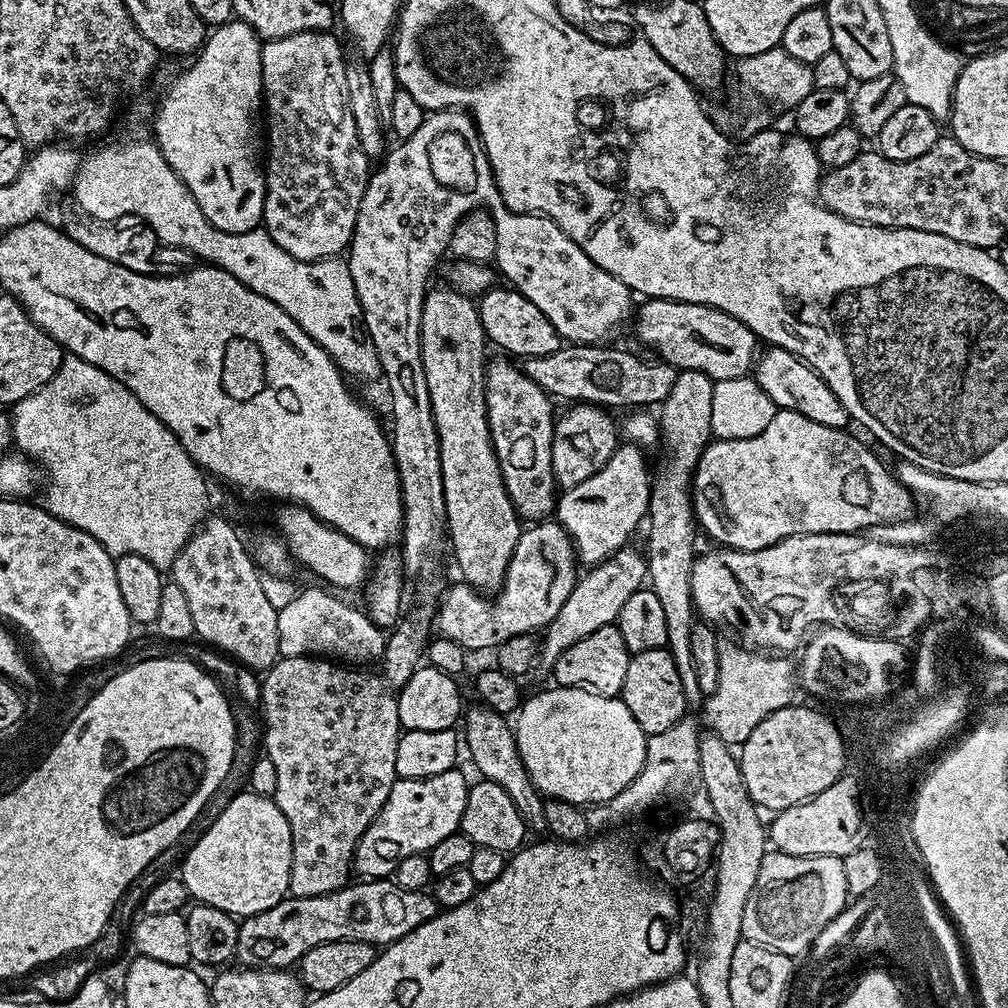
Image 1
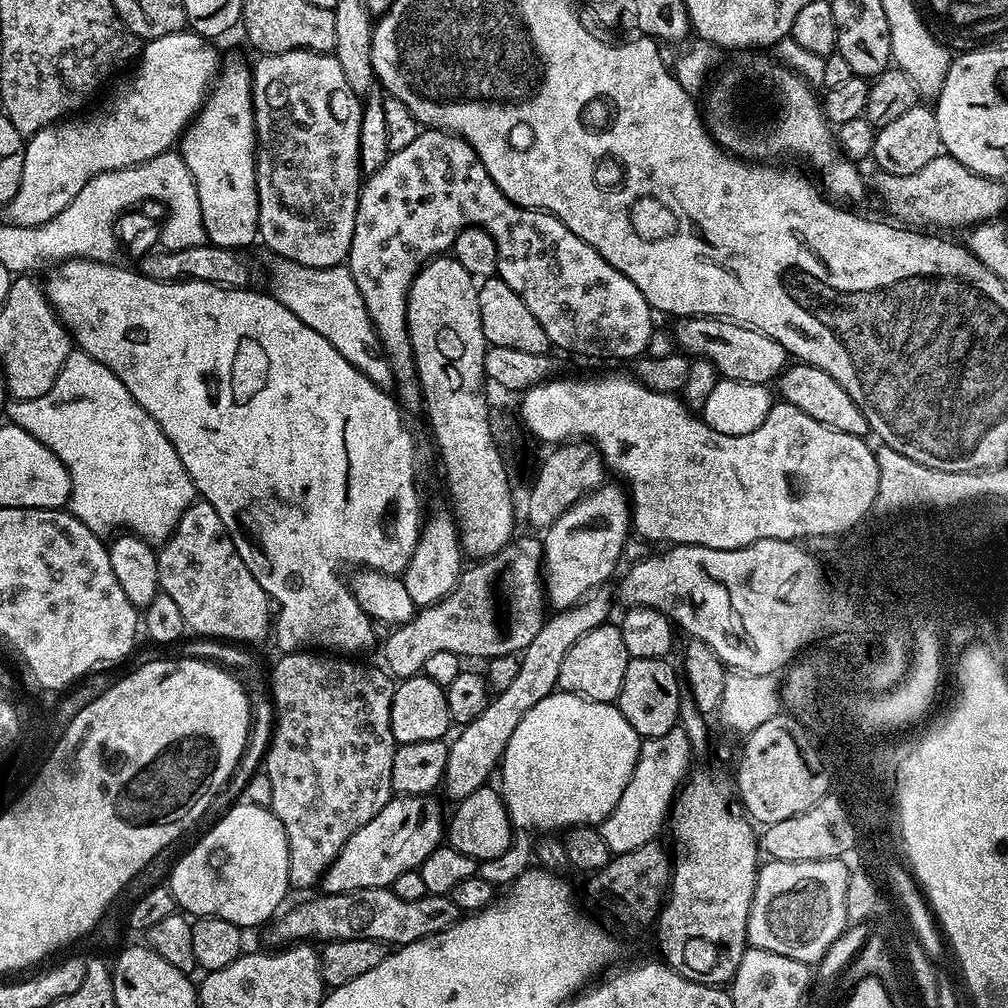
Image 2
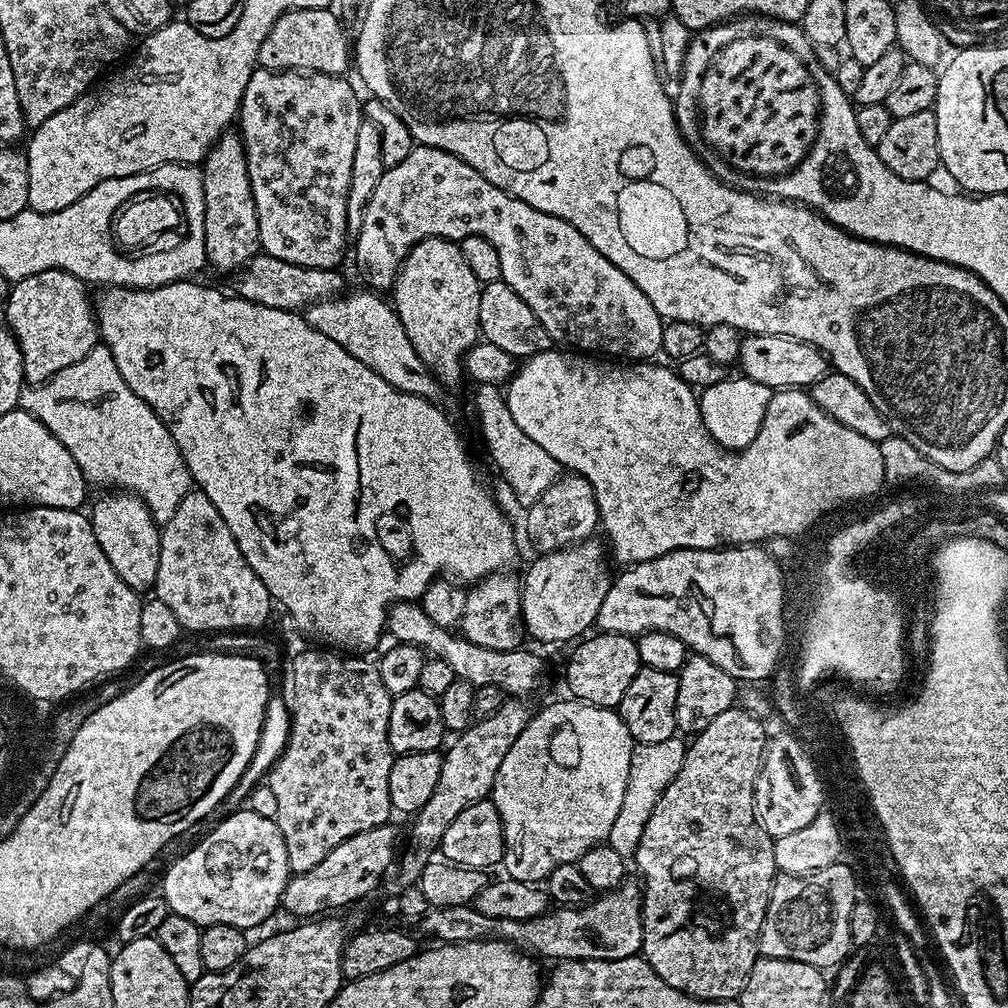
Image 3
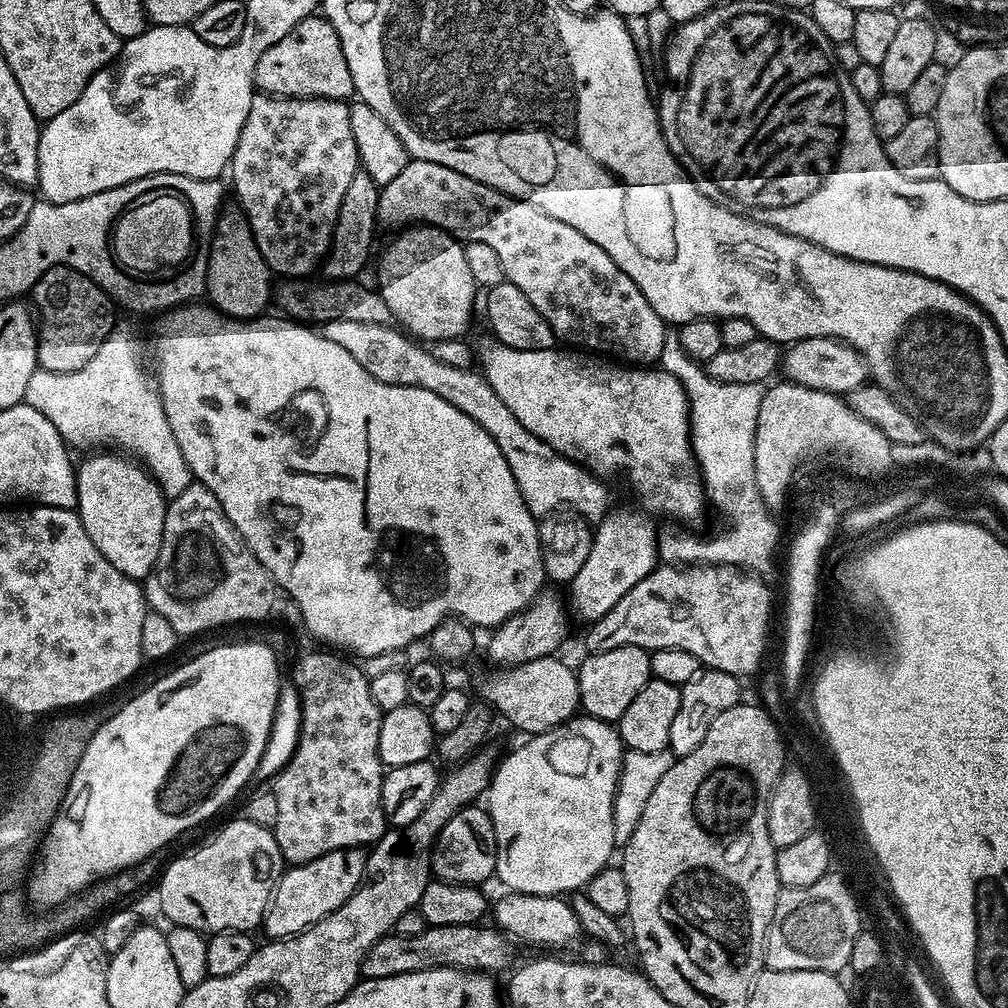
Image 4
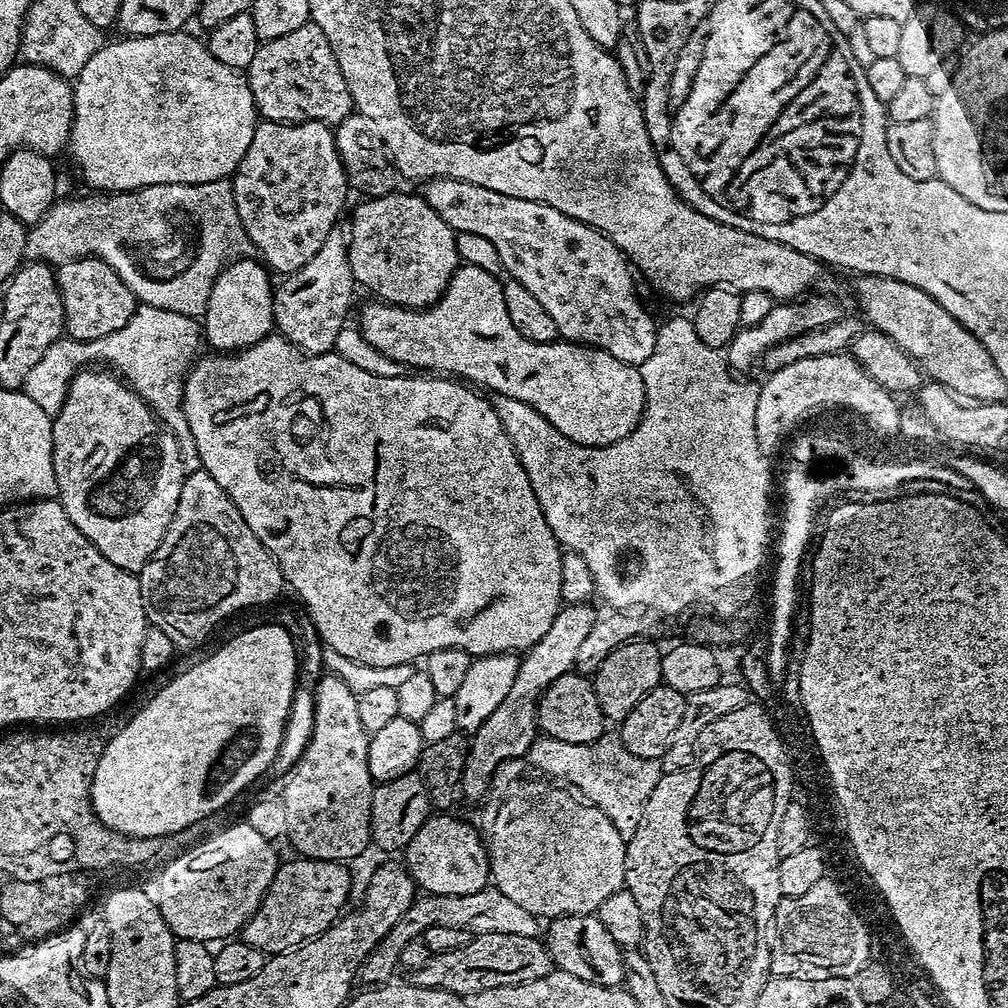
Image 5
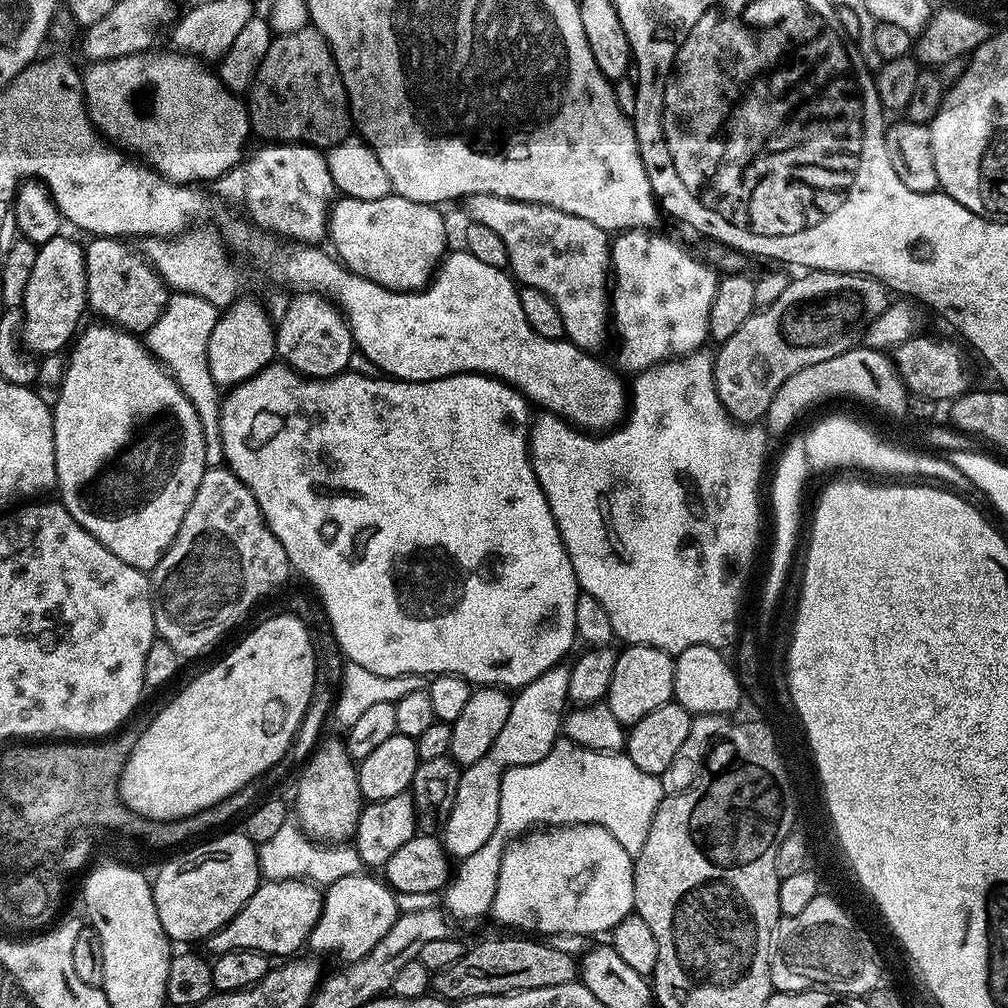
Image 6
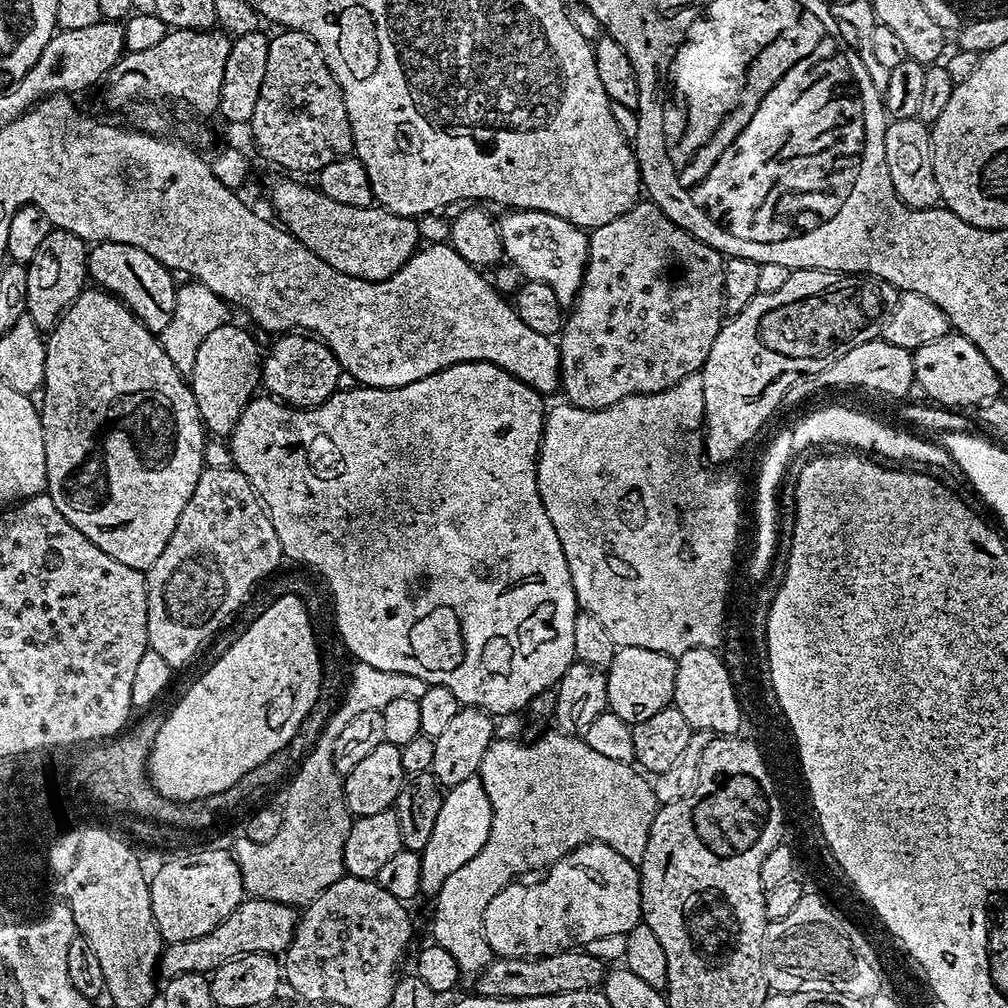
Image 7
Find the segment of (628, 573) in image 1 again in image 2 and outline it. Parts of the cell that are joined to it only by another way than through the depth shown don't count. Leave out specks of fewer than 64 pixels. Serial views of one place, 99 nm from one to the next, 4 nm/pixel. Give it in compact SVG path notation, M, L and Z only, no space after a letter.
M597 590L578 601L573 608L561 608L552 614L556 616L549 615L545 619L542 630L534 634L530 646L526 646L519 657L520 665L514 682L506 690L495 693L489 699L486 710L482 710L482 714L474 718L474 722L463 725L457 731L460 733L451 737L442 792L445 792L452 802L465 800L470 794L474 794L474 790L489 783L488 775L497 771L518 722L526 718L526 710L530 710L530 706L538 706L542 698L557 691L558 670L570 646L574 646L574 642L578 642L582 634L590 634L590 630L609 623L608 611L611 608L612 604L604 590Z

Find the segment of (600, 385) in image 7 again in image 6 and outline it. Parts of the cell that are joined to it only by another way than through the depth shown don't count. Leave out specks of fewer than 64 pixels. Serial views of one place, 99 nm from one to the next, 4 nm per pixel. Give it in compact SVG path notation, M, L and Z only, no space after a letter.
M629 230L619 233L610 244L610 268L614 273L614 314L618 316L624 344L632 348L632 356L640 370L661 363L668 355L683 355L705 347L707 316L716 297L718 283L718 276L708 272L707 266L699 264L694 257L684 256L683 250L676 248L674 241L659 240L648 234L644 230Z

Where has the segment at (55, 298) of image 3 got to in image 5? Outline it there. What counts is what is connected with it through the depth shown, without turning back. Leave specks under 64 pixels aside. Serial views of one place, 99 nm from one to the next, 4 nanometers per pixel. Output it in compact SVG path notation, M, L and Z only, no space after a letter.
M96 256L68 260L55 269L56 285L62 298L64 330L71 339L87 342L106 338L114 330L122 330L136 313L138 301L128 288L125 278L114 274L106 262Z

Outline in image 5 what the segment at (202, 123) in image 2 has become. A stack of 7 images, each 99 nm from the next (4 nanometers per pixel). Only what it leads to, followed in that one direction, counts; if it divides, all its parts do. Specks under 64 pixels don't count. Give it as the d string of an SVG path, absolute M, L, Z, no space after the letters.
M256 258L234 260L221 268L202 317L203 339L212 347L209 349L220 354L235 354L251 348L258 341L265 340L274 328L274 284L268 281L269 269Z

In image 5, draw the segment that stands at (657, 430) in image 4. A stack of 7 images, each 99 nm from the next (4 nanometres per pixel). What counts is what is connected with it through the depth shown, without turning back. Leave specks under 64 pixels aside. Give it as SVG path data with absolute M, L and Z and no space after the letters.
M464 264L457 268L456 273L452 276L452 280L448 283L448 288L445 290L444 295L440 297L436 304L427 310L397 310L387 302L372 303L376 304L368 304L361 310L358 327L363 332L366 342L370 342L370 346L374 346L374 350L386 354L386 358L398 362L405 369L423 370L428 374L447 374L449 377L459 378L469 385L481 384L482 387L489 388L492 392L497 392L497 397L522 402L526 406L533 408L538 415L544 418L548 425L550 425L551 431L562 434L565 440L579 444L582 448L610 448L620 440L625 440L634 431L636 424L640 420L640 416L644 412L644 383L642 382L639 371L633 365L619 364L617 360L612 359L612 355L608 352L599 350L589 351L584 346L563 346L564 348L560 348L561 346L557 346L556 344L535 344L526 338L522 338L514 330L514 324L510 322L510 316L506 314L503 283L497 277L486 274L484 270L478 270L476 266Z

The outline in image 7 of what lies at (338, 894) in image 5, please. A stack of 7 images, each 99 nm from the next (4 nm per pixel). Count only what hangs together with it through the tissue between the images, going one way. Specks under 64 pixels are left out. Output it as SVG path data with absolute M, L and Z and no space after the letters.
M259 898L245 899L210 934L202 938L190 938L177 944L168 944L162 952L162 968L168 976L177 976L187 972L211 974L228 960L246 952L266 952L283 954L288 951L296 933L298 912L291 904L277 900Z

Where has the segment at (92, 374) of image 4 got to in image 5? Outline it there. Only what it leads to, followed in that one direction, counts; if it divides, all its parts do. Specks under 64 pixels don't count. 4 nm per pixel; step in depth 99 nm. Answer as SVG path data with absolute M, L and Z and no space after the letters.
M140 306L130 318L130 322L126 322L126 326L122 326L122 330L114 330L114 334L106 334L106 338L87 342L71 338L55 340L50 346L50 350L46 350L46 354L42 354L42 358L30 369L30 374L26 374L22 390L28 395L30 402L42 406L46 415L55 417L56 413L62 410L68 387L72 385L76 373L87 365L84 363L87 360L109 360L113 364L111 367L123 377L128 387L144 401L153 413L159 414L159 412L166 411L175 400L177 403L183 397L183 379L187 376L189 367L197 355L196 347L199 344L202 344L202 328L193 317L174 314L170 310Z

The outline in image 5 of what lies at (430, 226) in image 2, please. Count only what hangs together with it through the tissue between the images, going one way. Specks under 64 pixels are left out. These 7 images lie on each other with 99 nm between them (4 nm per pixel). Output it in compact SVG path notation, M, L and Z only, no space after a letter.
M440 178L439 180L430 180L423 185L422 197L425 203L429 204L442 218L442 222L446 222L452 227L453 232L459 234L461 232L469 232L470 234L482 234L482 238L494 242L494 250L498 250L498 258L500 259L500 267L511 279L517 280L522 286L526 286L526 290L530 290L530 294L534 294L534 298L538 298L538 302L542 305L542 310L546 310L546 314L550 314L550 318L554 318L554 326L557 333L561 337L564 336L569 345L587 346L592 350L608 352L612 355L612 359L617 360L619 364L631 364L639 366L646 362L646 358L650 358L650 354L654 354L654 346L656 345L657 321L652 321L652 316L646 309L640 305L640 300L636 297L636 288L632 285L632 276L628 273L629 265L626 263L625 257L619 248L615 247L611 240L607 239L602 232L590 230L587 224L574 222L572 217L564 216L558 210L548 207L547 204L540 204L536 200L523 200L522 198L514 198L506 194L498 194L494 190L486 190L486 186L474 186L474 182L462 182L461 180L451 180L450 178Z

